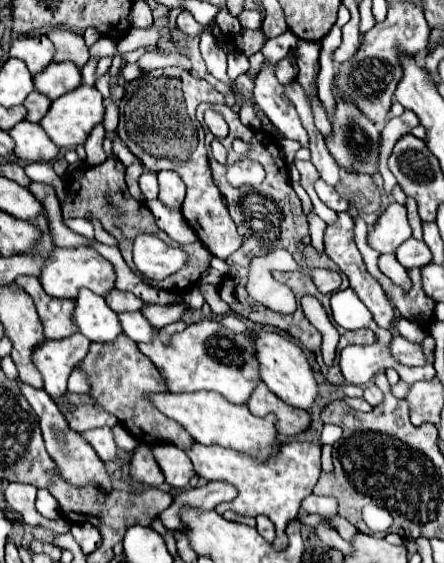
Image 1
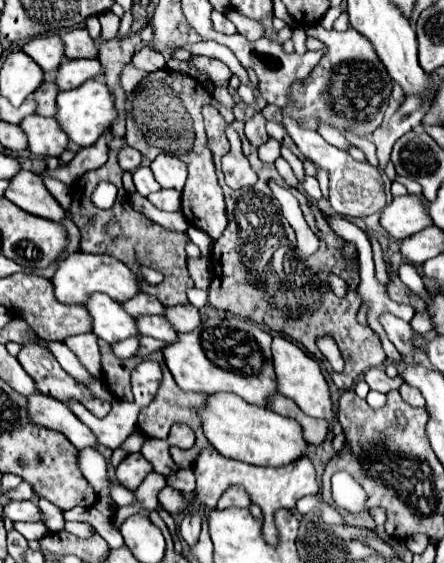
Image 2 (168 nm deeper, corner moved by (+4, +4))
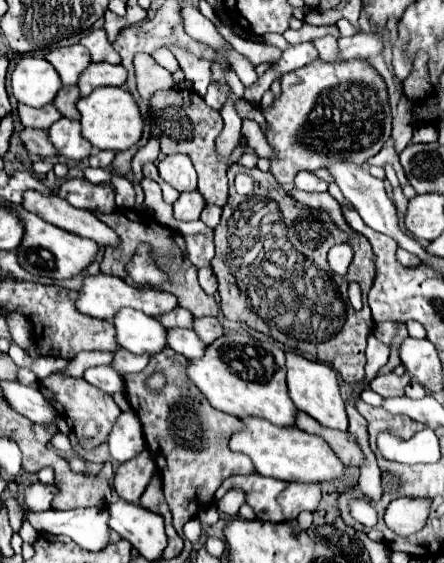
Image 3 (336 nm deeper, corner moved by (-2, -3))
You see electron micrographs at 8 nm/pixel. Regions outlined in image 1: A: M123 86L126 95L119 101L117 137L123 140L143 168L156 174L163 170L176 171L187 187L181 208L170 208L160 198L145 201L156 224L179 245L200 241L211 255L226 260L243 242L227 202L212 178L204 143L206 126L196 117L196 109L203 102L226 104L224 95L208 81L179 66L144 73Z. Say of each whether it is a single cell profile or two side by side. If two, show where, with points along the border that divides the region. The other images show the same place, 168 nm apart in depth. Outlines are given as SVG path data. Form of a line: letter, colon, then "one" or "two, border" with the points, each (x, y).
A: two, border (181, 208), (180, 212), (184, 221), (199, 240)

